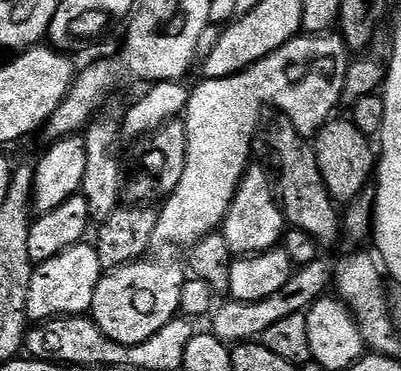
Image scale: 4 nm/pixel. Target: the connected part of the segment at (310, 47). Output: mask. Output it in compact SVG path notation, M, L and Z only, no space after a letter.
M325 32L322 34L308 34L307 36L297 36L290 39L290 41L282 44L274 52L270 52L265 58L258 59L256 63L247 69L240 71L234 75L228 75L225 78L204 78L195 87L191 87L191 94L188 100L187 109L182 114L182 121L184 123L184 131L186 132L186 168L182 172L182 180L178 180L178 184L173 188L171 194L163 199L162 205L159 207L156 215L156 227L152 229L153 239L158 243L161 242L164 246L184 246L183 248L191 248L196 241L206 234L213 233L223 223L225 216L228 215L230 204L234 200L236 190L240 186L240 180L244 176L245 170L250 165L248 157L252 154L252 137L256 134L256 129L260 126L260 113L263 112L264 106L273 106L276 110L281 110L285 114L287 121L294 129L300 134L305 136L315 136L319 134L320 130L325 124L333 117L332 114L336 110L336 105L341 105L344 97L344 81L346 80L346 72L348 71L348 62L346 59L349 57L349 50L344 45L343 38L336 32Z

